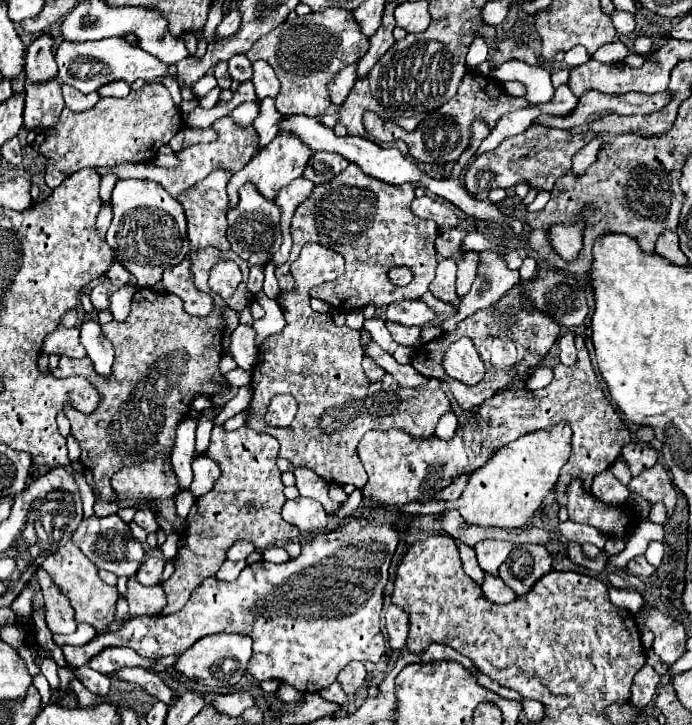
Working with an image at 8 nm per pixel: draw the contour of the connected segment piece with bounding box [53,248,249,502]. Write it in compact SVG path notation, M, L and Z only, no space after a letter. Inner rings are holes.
M207 248L191 254L191 272L195 276L195 286L201 292L213 296L213 310L205 316L191 316L183 310L183 300L175 294L159 294L151 288L139 288L133 296L131 314L125 322L109 322L103 324L103 332L115 346L115 364L111 378L101 378L93 372L93 366L87 358L75 360L69 356L61 356L59 366L53 370L55 378L67 376L83 376L95 384L101 402L97 412L83 414L73 406L63 408L65 416L71 422L71 436L81 446L81 464L91 470L95 480L95 498L105 502L115 502L117 496L109 486L109 478L119 472L123 466L143 464L145 460L153 460L157 452L171 452L175 442L175 430L179 422L189 414L191 400L199 394L217 396L227 390L227 378L219 370L221 354L223 354L223 320L221 308L231 306L235 310L243 310L249 304L247 298L247 278L249 266L235 252L219 252L215 248ZM219 260L233 260L241 272L243 280L239 288L229 300L215 296L211 292L207 278L211 268Z

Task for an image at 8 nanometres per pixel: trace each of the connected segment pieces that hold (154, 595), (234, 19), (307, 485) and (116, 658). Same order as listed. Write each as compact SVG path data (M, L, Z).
M129 578L125 598L129 602L131 616L143 616L143 614L155 616L167 604L167 596L159 584L157 586L141 586L135 578Z
M233 8L233 10L223 18L223 22L217 26L215 36L225 38L227 34L235 34L235 32L239 30L239 24L241 24L241 14L239 14L237 8Z
M295 468L293 474L297 478L297 484L295 486L297 486L297 490L299 490L301 496L315 498L317 502L323 504L323 508L329 514L333 514L333 512L339 510L339 502L335 502L335 500L329 498L329 494L327 494L329 492L329 484L323 482L323 478L319 474L311 472L309 468Z
M105 648L103 652L99 652L99 656L93 656L89 660L89 666L97 672L109 674L109 672L115 672L123 666L147 666L147 668L151 668L156 662L155 659L141 658L131 648Z

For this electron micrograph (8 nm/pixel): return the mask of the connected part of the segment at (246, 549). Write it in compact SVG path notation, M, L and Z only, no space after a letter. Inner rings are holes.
M241 540L241 542L235 542L229 550L227 550L227 560L245 560L251 552L255 550L255 546L247 540Z

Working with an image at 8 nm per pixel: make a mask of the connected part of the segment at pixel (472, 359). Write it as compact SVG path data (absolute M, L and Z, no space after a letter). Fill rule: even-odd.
M461 338L447 348L443 368L451 378L457 378L465 384L477 384L483 378L483 362L471 338Z

